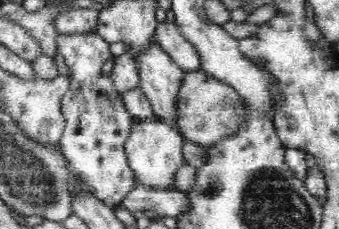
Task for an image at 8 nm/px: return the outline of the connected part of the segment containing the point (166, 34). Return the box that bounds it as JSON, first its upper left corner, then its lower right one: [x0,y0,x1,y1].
[155,22,201,71]

